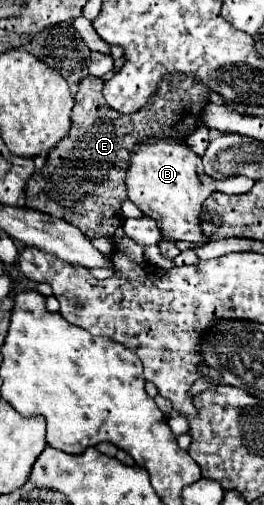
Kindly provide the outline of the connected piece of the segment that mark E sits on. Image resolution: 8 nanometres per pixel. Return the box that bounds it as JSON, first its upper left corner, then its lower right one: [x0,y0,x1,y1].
[25,77,209,237]

